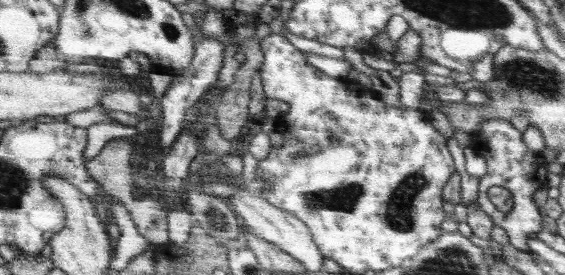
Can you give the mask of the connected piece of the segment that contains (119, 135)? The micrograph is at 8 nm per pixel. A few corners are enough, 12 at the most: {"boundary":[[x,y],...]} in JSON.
{"boundary":[[117,122],[90,126],[83,151],[87,162],[101,154],[110,140],[125,139],[137,133],[134,126]]}

